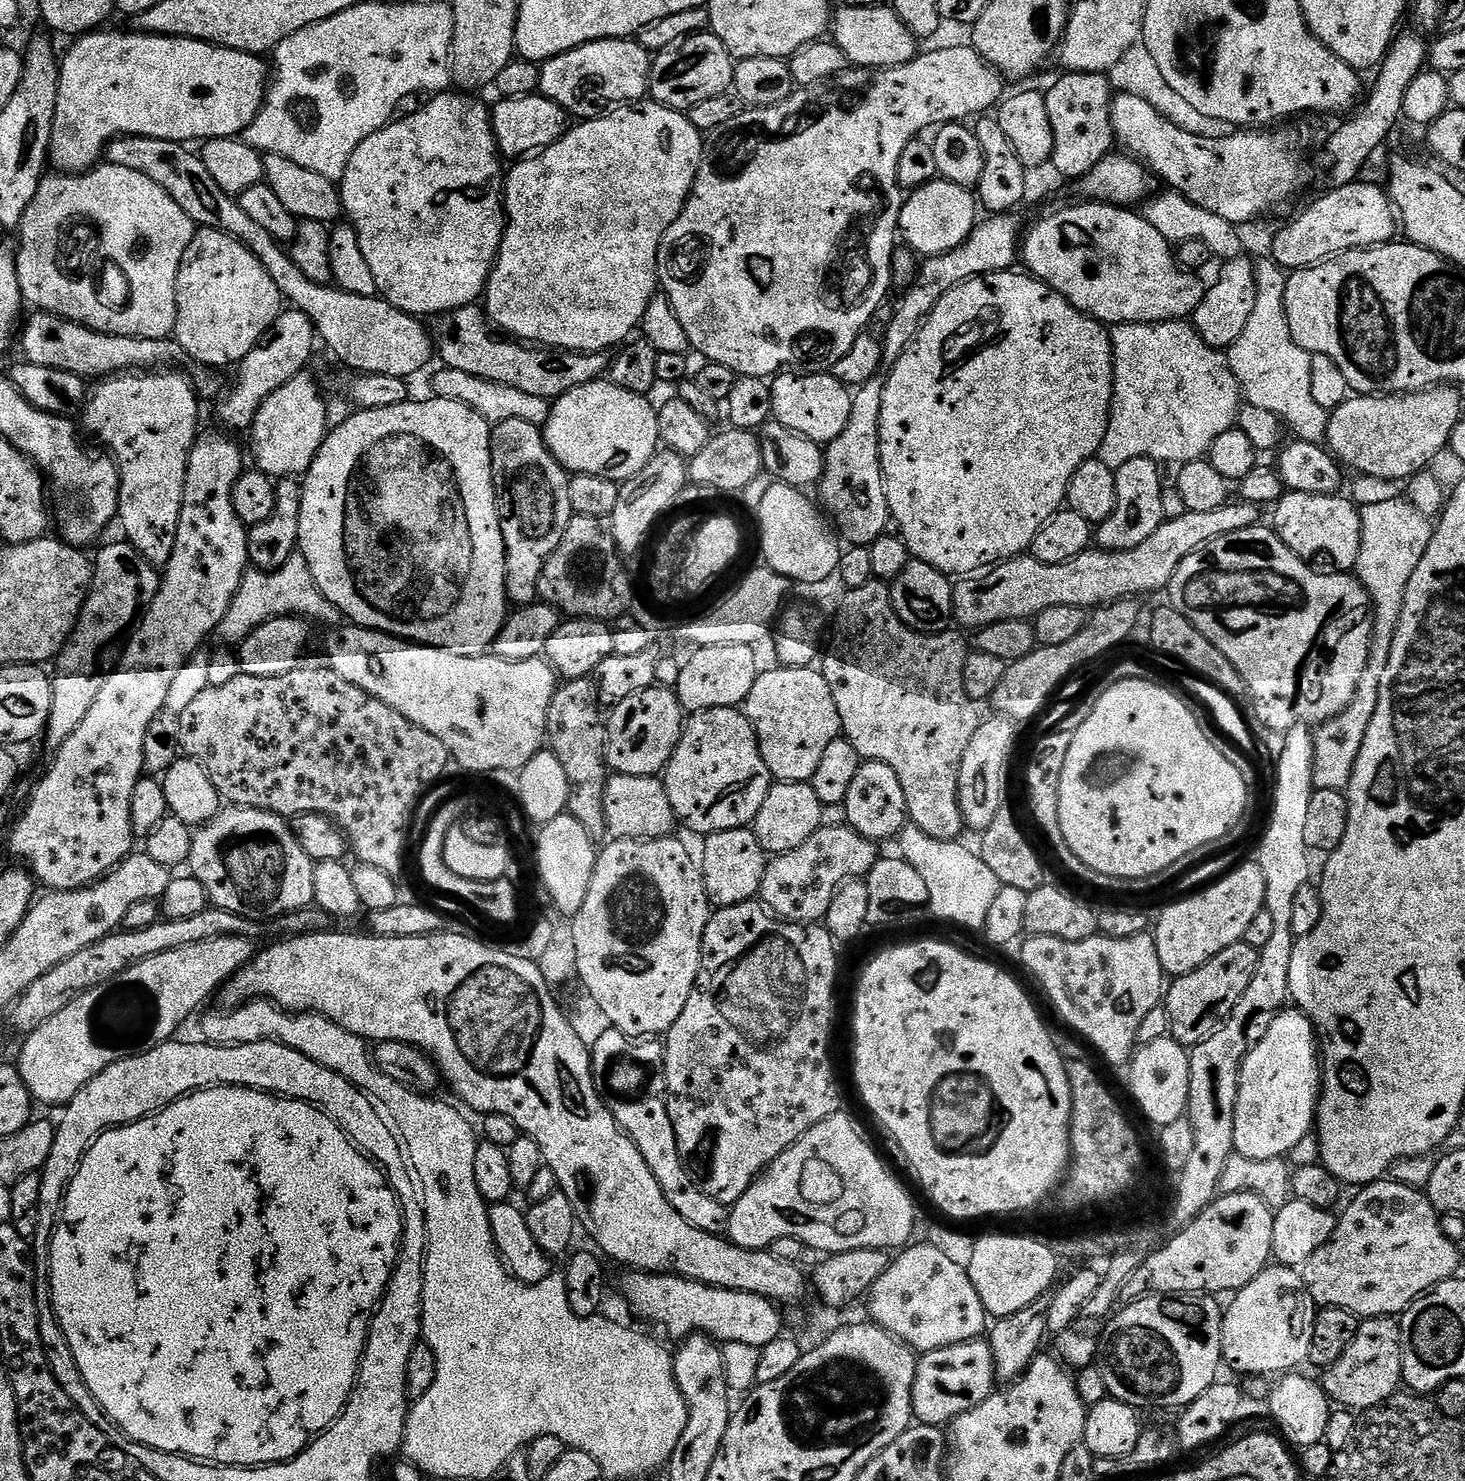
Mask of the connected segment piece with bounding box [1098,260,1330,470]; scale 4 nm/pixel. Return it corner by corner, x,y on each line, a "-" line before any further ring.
1265,260
1261,265
1256,267
1255,274
1255,300
1254,310
1250,310
1250,318
1246,318
1246,330
1242,330
1242,334
1238,338
1238,342
1234,342
1231,348
1227,349
1228,364
1219,349
1210,347
1202,342
1200,335
1187,321
1168,321
1162,324
1117,324
1111,329
1112,338
1112,409
1108,415
1108,429
1102,438
1102,446
1098,453
1098,459
1102,461
1108,468
1117,469
1126,466
1126,462
1130,462
1130,458
1142,458
1149,456
1150,459
1160,464
1166,462
1174,462
1174,464
1188,463
1192,460
1201,459
1206,453
1210,445
1213,444
1215,438
1219,434
1232,428
1237,421
1237,412
1240,407
1240,399
1238,400
1238,386
1236,380
1240,383
1240,388
1244,391
1243,399
1249,404
1261,407
1262,410
1270,410
1283,423
1288,424
1292,428
1292,434
1299,440
1310,442
1311,444
1321,445
1325,441
1325,430
1328,428
1329,411
1314,401
1311,393
1310,381
1310,362
1311,353
1302,350
1294,342
1293,336
1290,334
1288,320
1285,318
1284,298
1285,298
1285,282
1287,273
1273,264
1270,260

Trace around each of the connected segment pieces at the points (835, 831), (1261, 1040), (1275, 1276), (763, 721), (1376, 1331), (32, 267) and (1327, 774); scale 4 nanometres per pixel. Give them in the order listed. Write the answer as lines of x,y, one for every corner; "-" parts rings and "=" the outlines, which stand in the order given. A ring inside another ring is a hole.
825,823
817,832
810,834
802,846
775,853
769,859
762,874
758,900
773,916
790,924
823,921
837,888
847,880
867,877
869,870
876,865
877,845
852,828
840,824
=
1281,1010
1272,1017
1267,1028
1260,1033
1258,1039
1249,1047
1248,1053
1240,1066
1240,1077
1238,1078
1238,1096
1236,1098
1236,1109
1234,1110
1234,1152
1242,1158
1254,1158
1255,1160
1279,1160
1287,1157
1287,1152
1292,1152
1304,1140
1304,1135
1314,1128
1316,1119
1316,1105
1320,1102
1320,1089
1322,1087
1322,1061
1320,1049
1316,1039
1316,1027
1312,1025
1312,1019
1305,1012
1299,1010
=
1269,1266
1231,1297
1232,1305
1227,1305
1224,1312
1224,1325
1220,1331
1220,1351
1225,1365
1236,1372
1245,1372
1248,1378
1265,1378
1271,1372
1287,1374
1299,1369
1310,1354
1310,1338
1313,1337
1314,1322
1318,1311
1312,1300
1308,1287
1304,1284
1303,1275
1297,1269
1283,1266
=
812,666
775,667
757,675
742,711
756,731
756,741
768,773
780,782
802,784
811,781
814,770
818,770
826,746
841,739
838,706
834,706
834,694
830,694
830,686
826,686
823,671
=
1373,1316
1361,1323
1354,1342
1346,1346
1346,1354
1329,1368
1323,1369
1322,1383
1328,1399
1344,1410
1376,1410
1396,1395
1404,1378
1400,1341
1400,1325
1391,1316
=
104,162
89,168
87,172
55,175
45,175
40,181
30,206
26,206
26,214
22,214
20,219
20,248
15,249
15,254
21,297
27,303
29,300
36,304
32,306
39,311
63,316
66,320
84,324
96,332
108,332
112,336
140,336
143,340
169,339
176,331
176,283
182,254
186,254
186,246
190,246
197,233
186,210
182,210
182,206
178,206
178,202
174,202
170,194
158,186
158,182
150,182
146,174
138,174
138,170
126,170
126,166
-
72,212
96,216
96,220
104,224
104,248
108,248
109,254
124,264
124,272
128,272
128,280
132,280
132,308
128,308
124,316
107,316
94,310
94,305
87,298
82,298
82,289
68,284
68,280
60,280
60,276
56,276
56,268
52,268
50,249
52,244
56,244
56,224
60,224
64,216
72,216
=
1407,499
1400,500
1376,500
1365,508
1359,509
1360,514
1360,553
1354,569
1354,575
1360,581
1361,586
1368,592
1374,609
1372,622
1372,649
1368,655
1368,665
1362,674
1362,682
1358,682
1358,690
1348,706
1333,720
1319,725
1314,735
1314,778
1313,785
1322,790
1338,790
1344,792
1348,787
1350,778
1354,774
1354,766
1358,762
1358,750
1362,750
1362,742
1366,742
1366,730
1370,730
1370,718
1374,718
1374,710
1378,706
1378,694
1380,693
1380,679
1386,670
1386,662
1390,658
1390,646
1398,626
1398,618
1402,614
1402,602
1404,601
1404,588
1410,582
1414,570
1418,568
1418,562
1422,562
1422,554
1432,541
1434,524
1431,519
1409,504

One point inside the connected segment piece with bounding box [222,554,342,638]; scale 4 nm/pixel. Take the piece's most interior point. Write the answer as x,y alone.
289,591

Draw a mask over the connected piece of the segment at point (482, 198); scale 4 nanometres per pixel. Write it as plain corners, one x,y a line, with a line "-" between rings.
444,90
425,102
418,110
418,114
410,114
410,118
401,120
393,119
374,134
370,134
370,138
366,138
366,142
362,142
358,150
354,150
346,166
344,179
338,184
343,215
358,234
362,254
374,274
377,293
392,307
409,312
411,316
417,318
432,318
467,304
476,304
488,286
488,276
492,272
492,265
496,263
496,252
504,237
506,217
502,203
502,168
500,172
502,157
492,133
489,105
487,103
484,105
482,101
476,99
480,98
472,94
461,94
456,90

